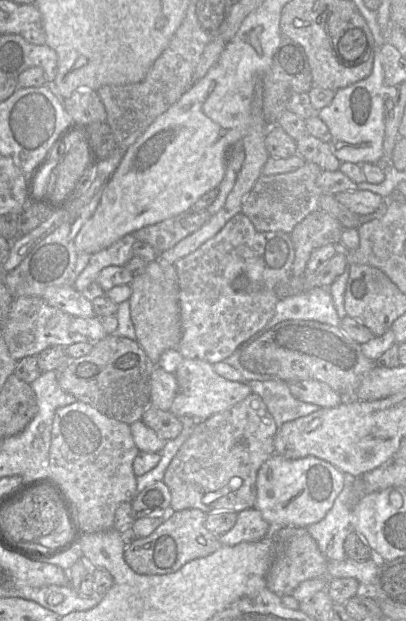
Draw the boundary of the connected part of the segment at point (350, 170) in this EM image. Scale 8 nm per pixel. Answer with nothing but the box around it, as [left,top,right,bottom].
[317,47,385,184]

